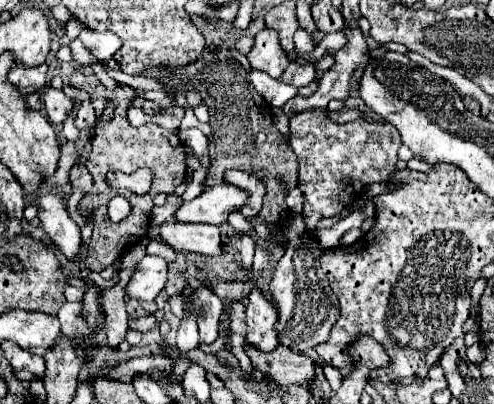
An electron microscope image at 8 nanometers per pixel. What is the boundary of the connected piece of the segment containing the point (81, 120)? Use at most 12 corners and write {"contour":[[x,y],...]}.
{"contour":[[87,100],[79,106],[75,126],[93,128],[95,108]]}

